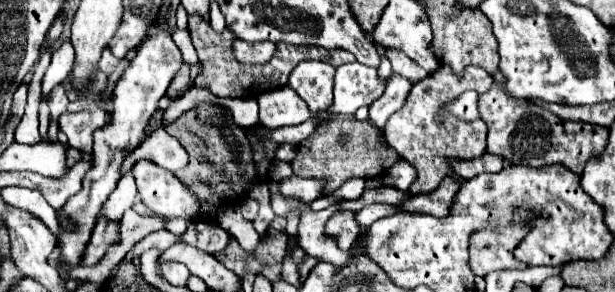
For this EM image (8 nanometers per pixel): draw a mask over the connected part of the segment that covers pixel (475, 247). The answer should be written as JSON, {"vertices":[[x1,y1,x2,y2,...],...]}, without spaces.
{"vertices":[[526,222,506,228,488,226,470,238,470,268,476,276,486,276,494,270,520,270,524,262,514,258,514,248,526,236]]}

